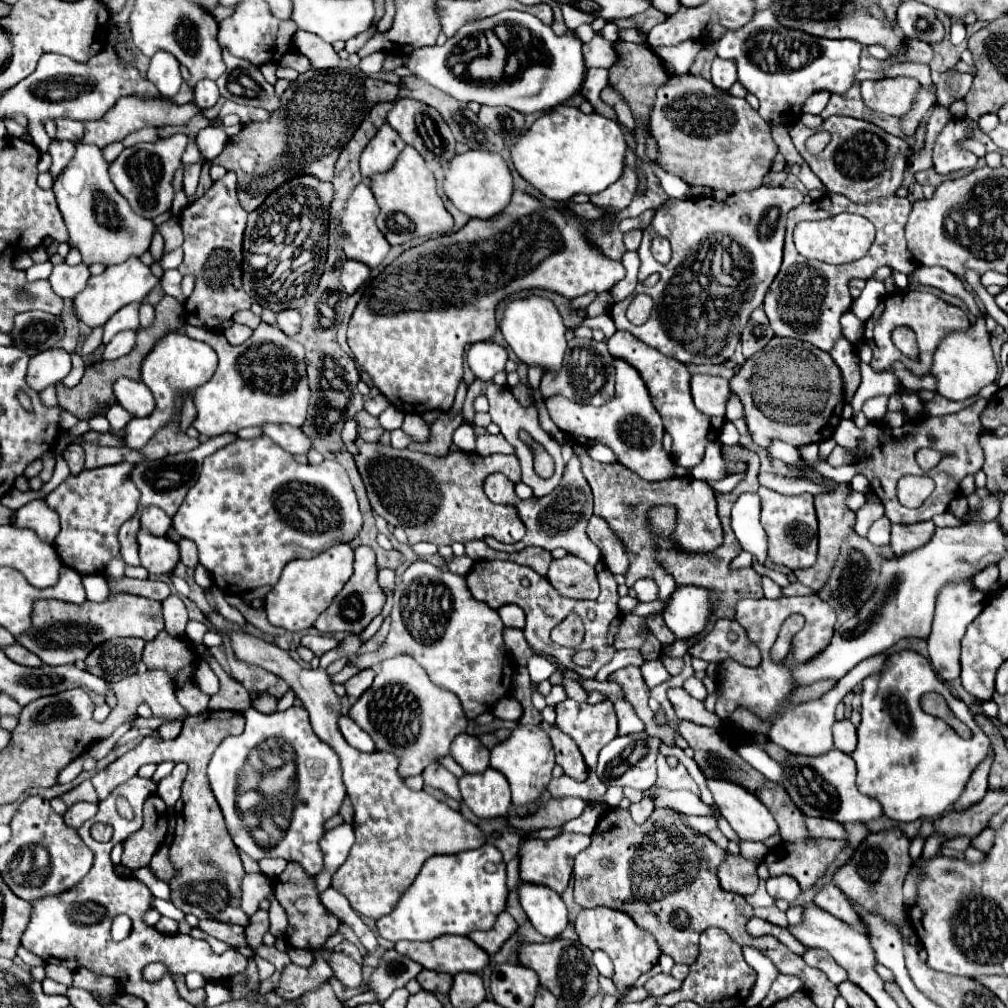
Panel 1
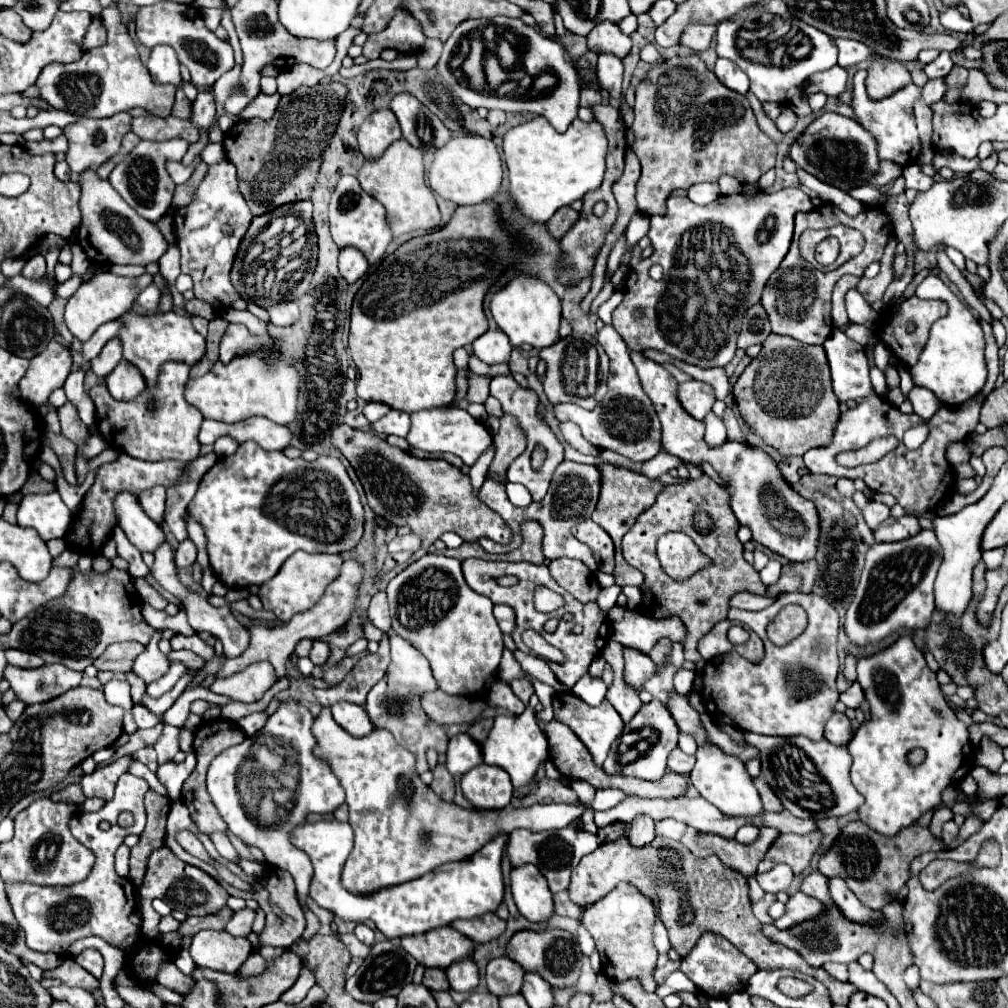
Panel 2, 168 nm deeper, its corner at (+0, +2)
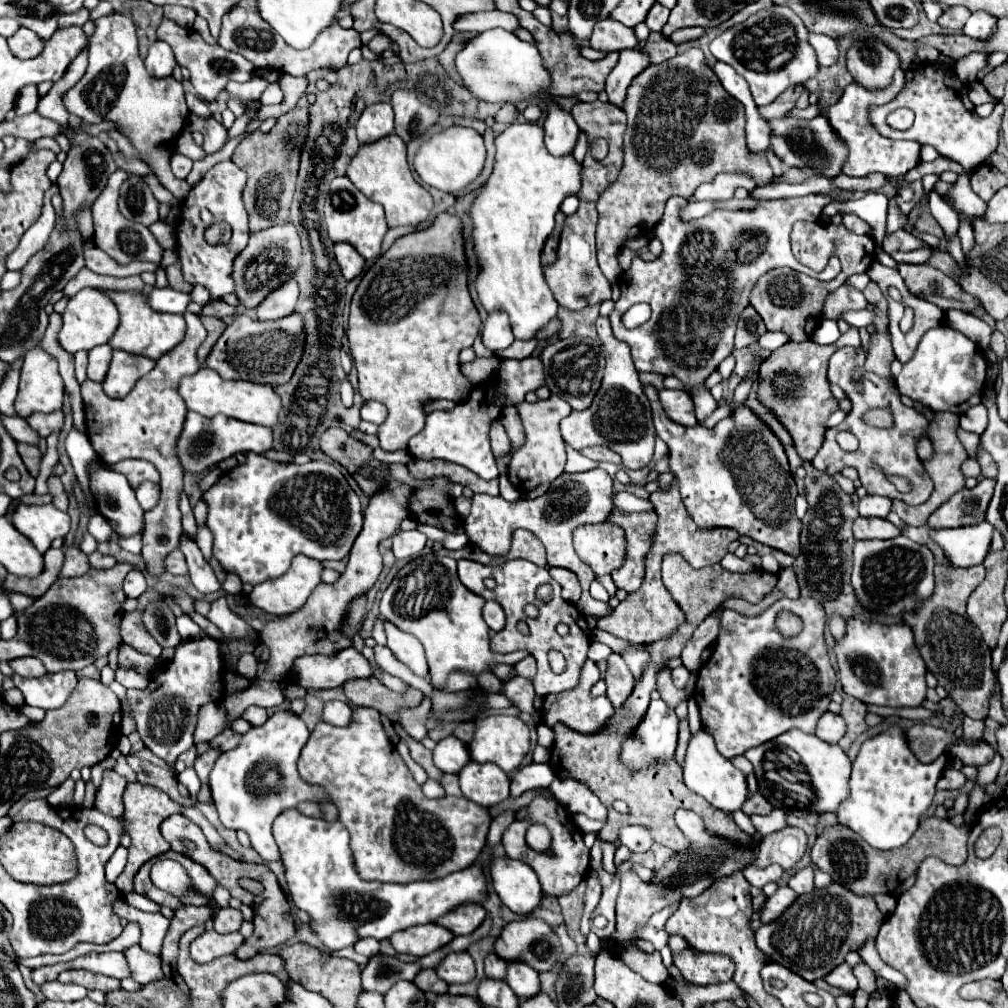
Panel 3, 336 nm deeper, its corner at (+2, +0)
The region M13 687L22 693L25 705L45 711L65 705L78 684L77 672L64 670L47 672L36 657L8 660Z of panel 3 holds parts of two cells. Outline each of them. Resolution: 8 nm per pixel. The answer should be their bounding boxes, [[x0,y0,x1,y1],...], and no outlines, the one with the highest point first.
[[8,657,47,678],[10,670,79,711]]

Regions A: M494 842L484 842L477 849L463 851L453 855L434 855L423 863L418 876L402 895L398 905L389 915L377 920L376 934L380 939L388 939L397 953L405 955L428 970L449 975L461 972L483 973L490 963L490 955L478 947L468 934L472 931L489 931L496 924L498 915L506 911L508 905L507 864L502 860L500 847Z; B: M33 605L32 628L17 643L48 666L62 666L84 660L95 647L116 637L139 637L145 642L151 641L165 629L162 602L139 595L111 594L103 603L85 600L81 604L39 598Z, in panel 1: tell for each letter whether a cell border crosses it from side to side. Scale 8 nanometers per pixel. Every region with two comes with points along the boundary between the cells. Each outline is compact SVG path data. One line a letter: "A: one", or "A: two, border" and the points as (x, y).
A: two, border (467, 936), (443, 934), (432, 940), (424, 941), (400, 939), (391, 945)
B: one

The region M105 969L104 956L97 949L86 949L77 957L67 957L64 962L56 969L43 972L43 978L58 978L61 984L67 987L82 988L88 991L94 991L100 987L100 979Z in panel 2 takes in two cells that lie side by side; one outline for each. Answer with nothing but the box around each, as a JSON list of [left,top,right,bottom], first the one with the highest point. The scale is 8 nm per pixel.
[[74,949,105,979],[43,957,100,991]]

